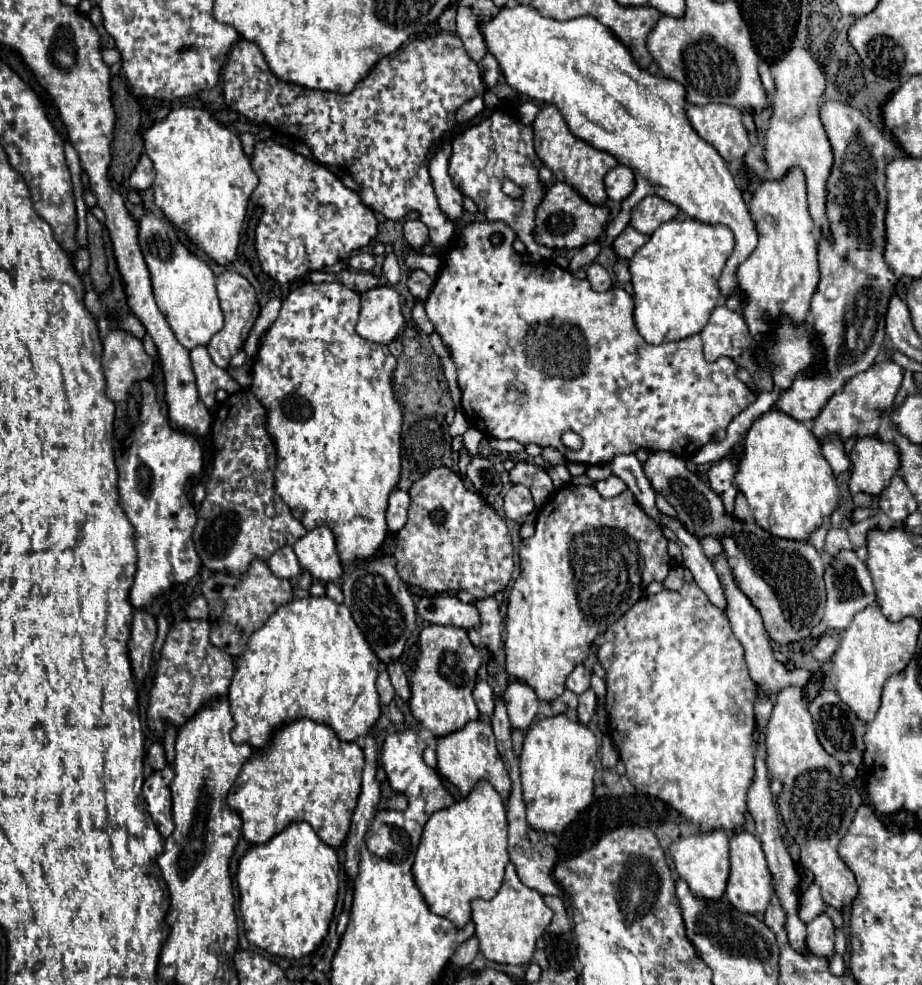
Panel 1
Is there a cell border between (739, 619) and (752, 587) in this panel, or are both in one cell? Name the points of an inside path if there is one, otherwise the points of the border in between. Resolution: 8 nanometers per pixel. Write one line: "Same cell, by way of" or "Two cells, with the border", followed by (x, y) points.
Two cells, with the border (722, 552), (728, 559), (728, 564), (738, 588), (742, 590), (748, 597), (748, 600), (754, 605), (754, 608), (762, 615), (764, 628), (774, 645)

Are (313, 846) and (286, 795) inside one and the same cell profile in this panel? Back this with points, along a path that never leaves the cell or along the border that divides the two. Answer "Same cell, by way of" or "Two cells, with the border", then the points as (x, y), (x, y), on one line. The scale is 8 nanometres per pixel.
Two cells, with the border (267, 844), (277, 833), (282, 832), (290, 824), (293, 824), (293, 821), (304, 821), (312, 826), (320, 840), (324, 841), (324, 844), (338, 851)

